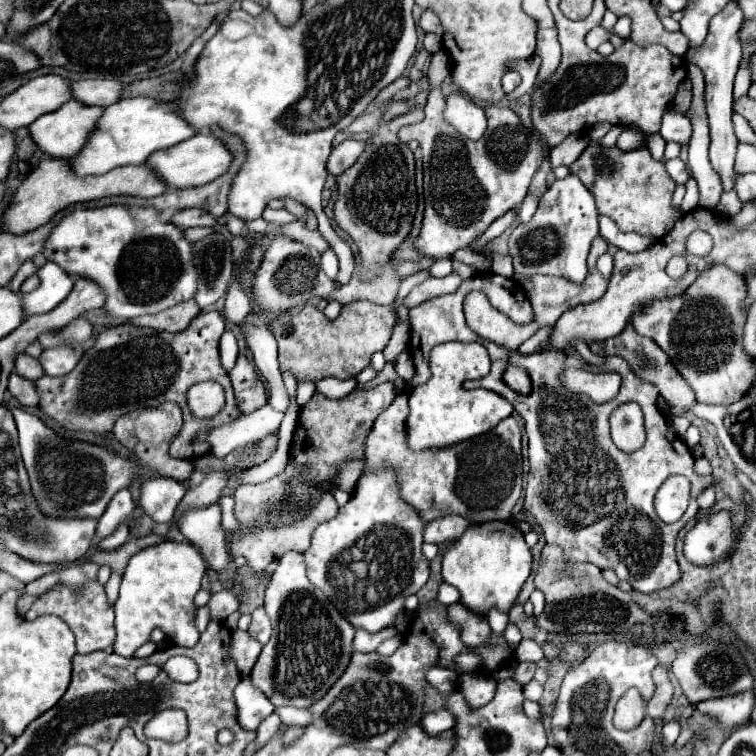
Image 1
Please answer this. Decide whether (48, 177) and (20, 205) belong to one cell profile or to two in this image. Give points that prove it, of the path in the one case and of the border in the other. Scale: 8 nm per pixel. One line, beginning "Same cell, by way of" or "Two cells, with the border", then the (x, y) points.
Same cell, by way of (39, 195)

